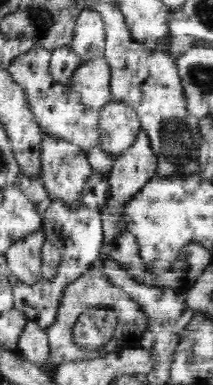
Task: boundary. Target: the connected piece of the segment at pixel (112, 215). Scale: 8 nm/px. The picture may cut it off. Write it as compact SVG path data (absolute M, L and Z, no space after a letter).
M140 128L137 132L137 138L132 143L130 148L127 148L120 156L113 158L113 167L110 172L110 180L112 183L112 199L108 202L108 208L101 211L104 220L104 246L100 250L99 260L102 260L108 254L109 242L122 230L126 229L125 224L120 221L121 209L124 208L124 203L152 178L156 174L158 168L158 157L154 149L152 149L152 143L150 143L150 137L148 132Z

